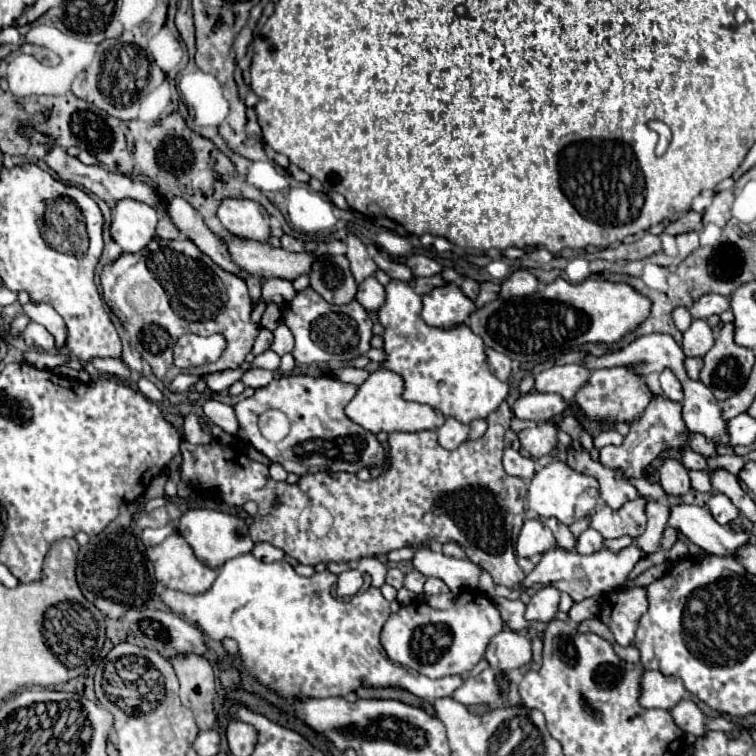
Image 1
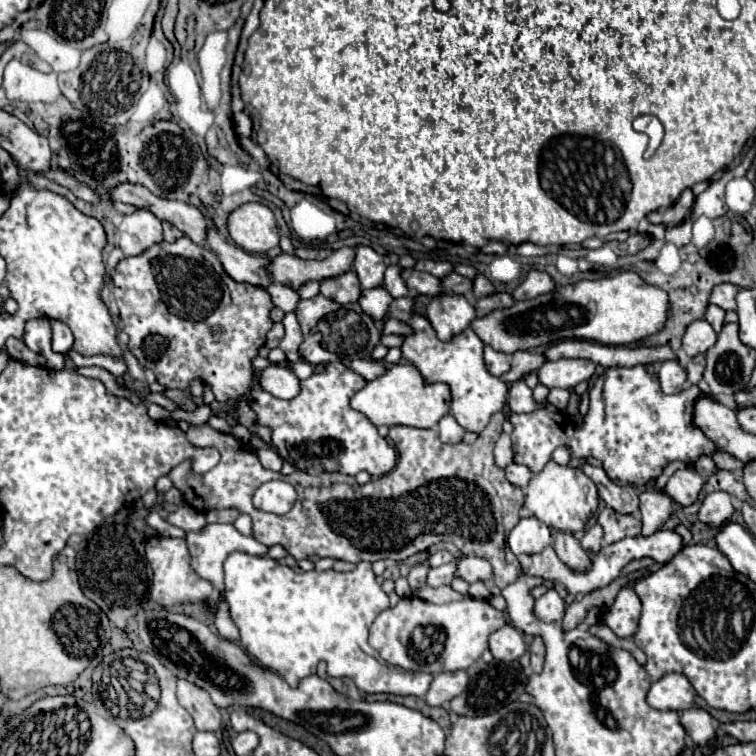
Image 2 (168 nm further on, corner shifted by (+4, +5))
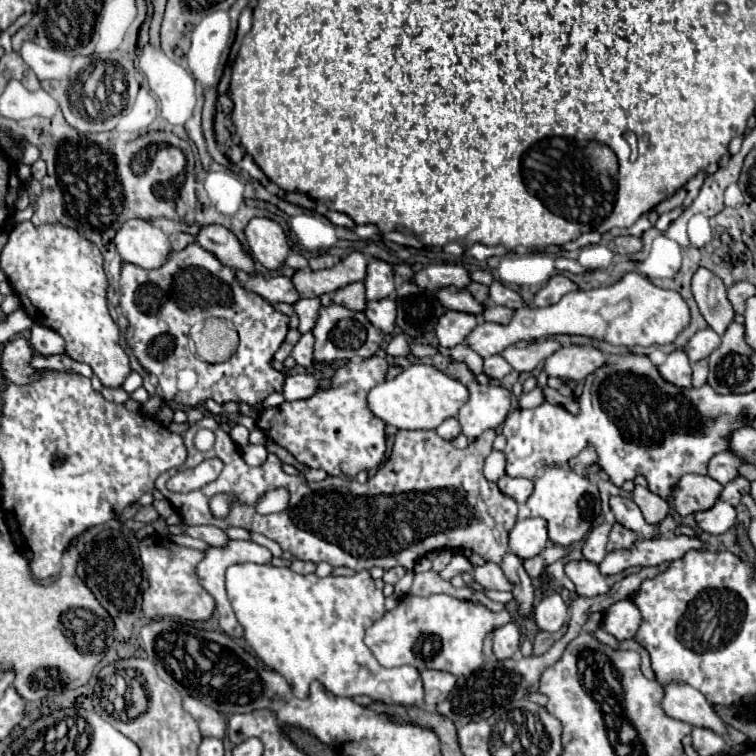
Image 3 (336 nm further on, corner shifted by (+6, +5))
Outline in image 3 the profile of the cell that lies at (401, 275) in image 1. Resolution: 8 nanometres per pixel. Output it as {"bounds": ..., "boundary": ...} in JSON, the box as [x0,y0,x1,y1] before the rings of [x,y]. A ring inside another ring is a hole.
{"bounds":[436,286,484,316],"boundary":[[[450,286],[450,288],[438,290],[436,296],[448,310],[462,310],[462,312],[474,314],[474,316],[482,314],[484,304],[480,304],[468,290],[458,290],[458,288]]]}

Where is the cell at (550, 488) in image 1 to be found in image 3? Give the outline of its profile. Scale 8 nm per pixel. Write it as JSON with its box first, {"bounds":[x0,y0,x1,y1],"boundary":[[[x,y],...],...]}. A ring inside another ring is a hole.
{"bounds":[526,466,600,546],"boundary":[[[550,466],[534,480],[534,492],[526,500],[530,516],[540,516],[548,522],[548,538],[558,546],[572,546],[584,540],[590,532],[592,522],[600,516],[600,494],[598,488],[570,468]]]}

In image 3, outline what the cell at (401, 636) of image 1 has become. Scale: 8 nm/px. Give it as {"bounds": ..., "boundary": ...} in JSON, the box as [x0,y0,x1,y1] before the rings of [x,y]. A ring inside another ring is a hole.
{"bounds":[364,594,510,676],"boundary":[[[408,594],[398,602],[394,610],[386,612],[366,630],[364,642],[376,660],[386,668],[410,664],[418,670],[434,668],[454,676],[466,676],[478,670],[484,662],[484,636],[492,628],[504,626],[508,622],[510,614],[506,610],[492,612],[482,604],[450,598],[448,594],[434,594],[426,598]]]}

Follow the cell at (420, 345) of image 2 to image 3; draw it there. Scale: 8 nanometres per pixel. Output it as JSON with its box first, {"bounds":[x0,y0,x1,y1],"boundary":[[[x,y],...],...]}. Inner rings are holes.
{"bounds":[448,362,510,440],"boundary":[[[452,362],[448,374],[458,378],[470,390],[470,400],[458,412],[462,434],[468,440],[478,438],[484,430],[498,428],[504,422],[510,412],[510,392],[506,388],[478,384],[464,362]]]}

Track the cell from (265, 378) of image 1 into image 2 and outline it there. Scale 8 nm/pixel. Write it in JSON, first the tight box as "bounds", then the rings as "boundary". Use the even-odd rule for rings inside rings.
{"bounds":[258,364,300,398],"boundary":[[[270,364],[258,376],[258,384],[276,398],[294,398],[300,392],[300,380],[278,364]]]}

